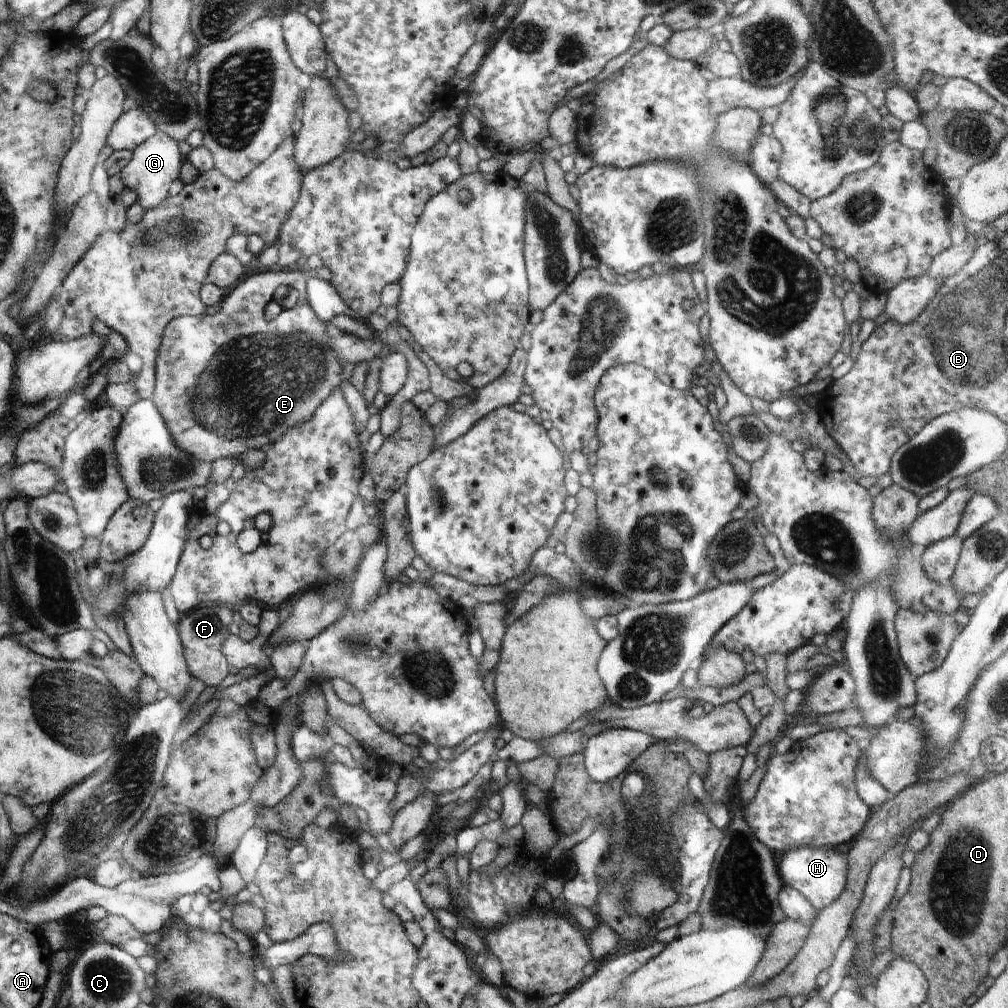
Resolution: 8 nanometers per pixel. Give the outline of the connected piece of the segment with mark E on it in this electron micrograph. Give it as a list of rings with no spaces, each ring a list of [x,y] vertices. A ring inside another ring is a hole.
[[[302,268],[258,272],[258,276],[248,276],[236,284],[214,316],[180,315],[166,325],[155,362],[152,400],[169,424],[178,446],[196,460],[212,462],[216,458],[240,456],[248,448],[262,448],[270,440],[278,438],[282,430],[310,418],[310,414],[314,414],[332,390],[341,386],[338,336],[330,324],[314,314],[306,300],[308,275]],[[281,285],[298,290],[298,301],[291,309],[282,308],[276,320],[266,320],[266,304],[274,298],[276,288]],[[328,338],[336,338],[334,352]]]

